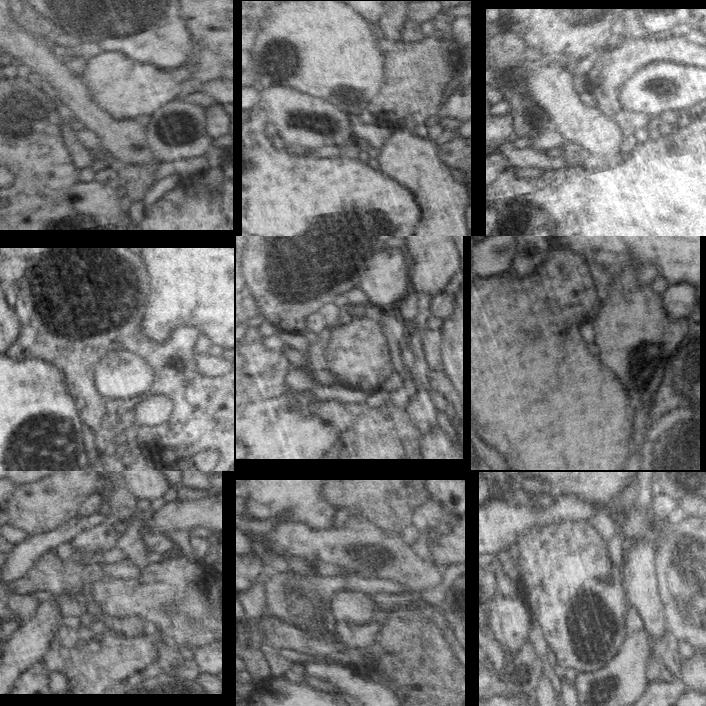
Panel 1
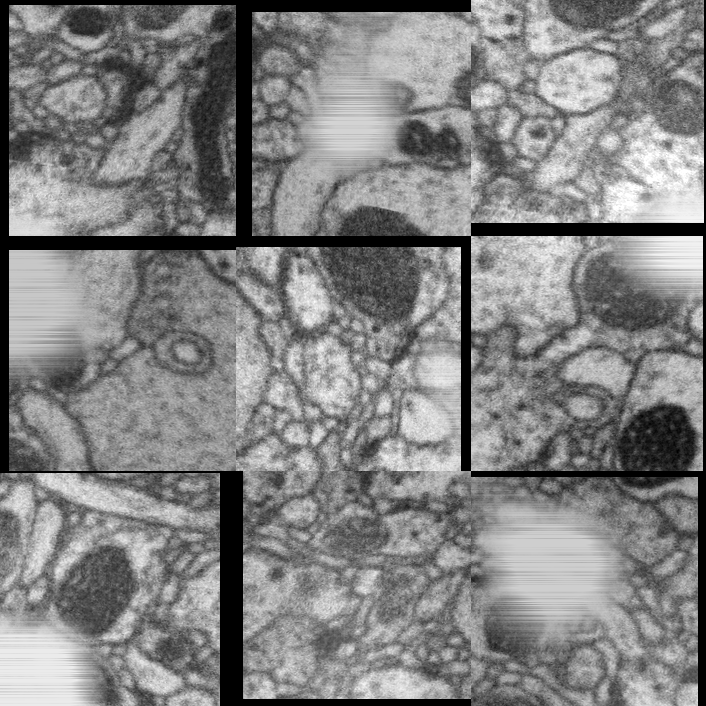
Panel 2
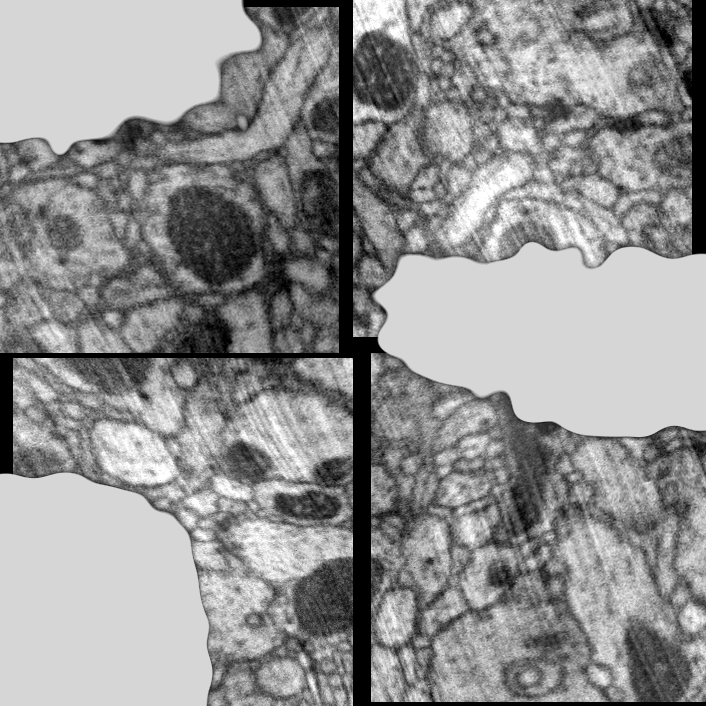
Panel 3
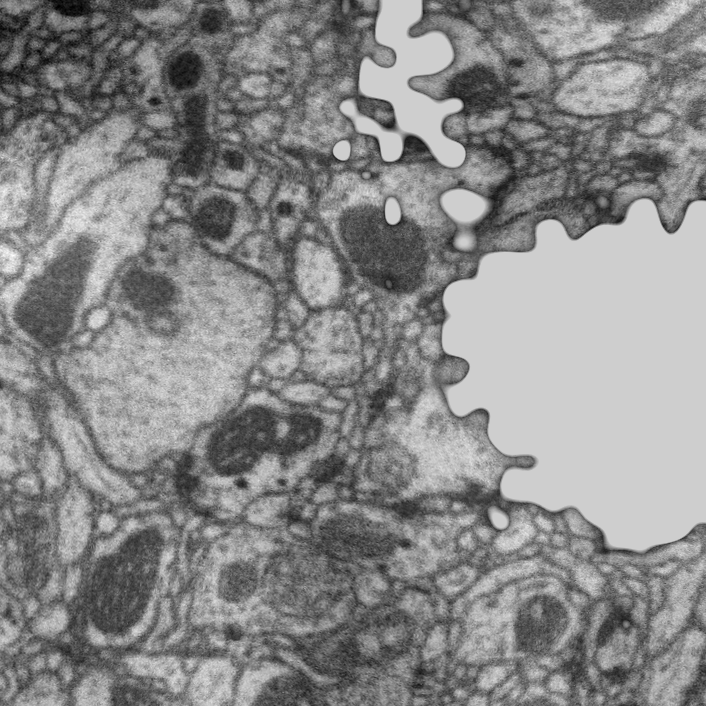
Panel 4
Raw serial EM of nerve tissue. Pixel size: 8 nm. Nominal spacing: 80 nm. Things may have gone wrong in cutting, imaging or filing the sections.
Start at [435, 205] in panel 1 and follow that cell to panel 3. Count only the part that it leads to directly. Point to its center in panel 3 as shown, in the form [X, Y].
[426, 545]

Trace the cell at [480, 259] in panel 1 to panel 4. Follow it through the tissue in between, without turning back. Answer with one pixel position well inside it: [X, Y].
[222, 215]

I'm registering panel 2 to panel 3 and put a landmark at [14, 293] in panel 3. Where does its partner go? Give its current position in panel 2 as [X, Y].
[299, 642]

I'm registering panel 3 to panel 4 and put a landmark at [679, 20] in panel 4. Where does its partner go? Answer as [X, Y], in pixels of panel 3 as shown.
[50, 366]

